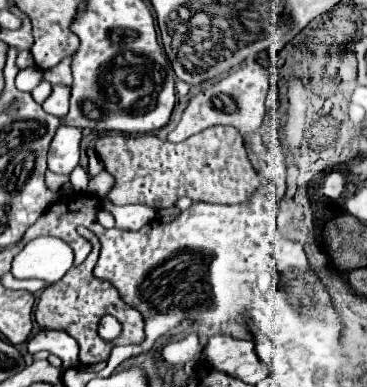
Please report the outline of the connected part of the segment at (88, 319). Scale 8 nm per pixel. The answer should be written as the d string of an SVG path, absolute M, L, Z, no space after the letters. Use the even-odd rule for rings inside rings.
M79 227L77 230L81 236L85 236L91 244L93 244L93 250L91 254L85 258L83 264L75 266L75 268L81 268L81 270L75 270L71 268L71 272L55 282L55 284L49 284L41 296L39 296L39 302L37 302L37 310L35 310L35 318L39 322L39 326L45 326L45 328L59 328L59 330L67 330L79 344L81 352L79 352L79 360L83 364L97 364L101 360L107 360L109 358L109 352L113 348L113 344L107 344L99 338L97 334L97 326L99 326L99 320L103 314L113 314L119 318L119 322L123 324L123 338L125 338L125 344L139 344L143 342L145 334L143 334L143 316L133 308L133 306L127 306L119 292L115 290L115 286L111 286L107 280L101 280L101 278L95 278L93 276L93 268L95 268L95 262L99 258L100 242L99 239L87 228Z

